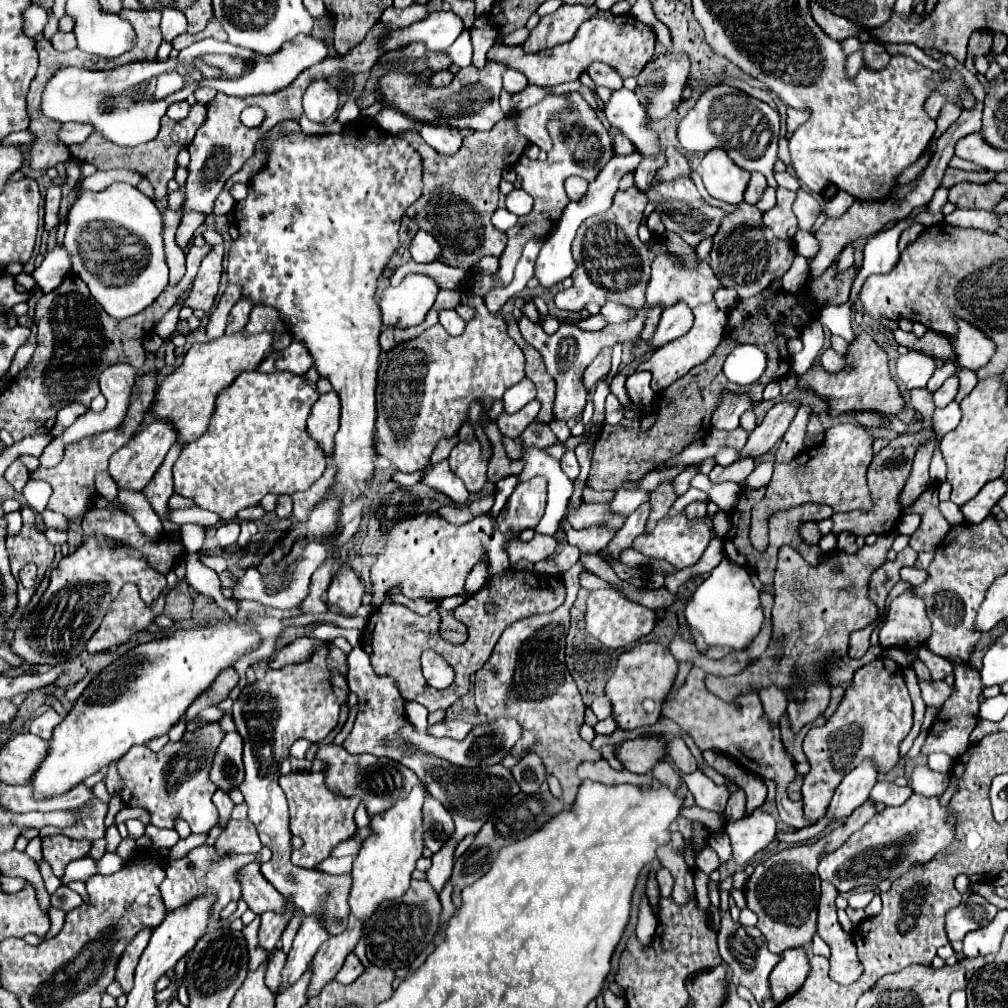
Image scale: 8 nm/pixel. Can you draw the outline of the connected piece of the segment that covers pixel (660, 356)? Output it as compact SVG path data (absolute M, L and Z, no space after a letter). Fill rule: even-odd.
M716 302L712 304L702 304L694 310L694 326L680 338L664 344L662 348L658 348L648 360L644 360L636 370L648 370L652 374L652 390L654 392L662 392L666 390L672 382L676 382L678 378L682 378L688 370L692 370L696 364L702 364L704 360L708 360L716 346L722 342L724 338L724 330L728 324L728 314L726 310L720 310L716 306Z

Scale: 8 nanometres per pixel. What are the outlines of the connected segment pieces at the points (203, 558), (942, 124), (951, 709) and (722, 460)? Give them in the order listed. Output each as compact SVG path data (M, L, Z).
M200 553L200 561L208 568L214 570L218 575L227 569L227 563L221 556L207 556Z
M946 104L946 106L942 108L940 118L938 118L938 128L936 128L936 132L934 132L934 140L938 140L938 136L942 136L942 134L946 132L946 128L960 116L960 112L962 112L962 110L960 106L956 106L956 104Z
M948 658L954 666L954 674L956 674L956 692L944 702L942 712L938 714L936 722L930 728L930 734L926 738L926 744L922 748L922 754L932 754L932 752L946 752L952 758L958 758L960 754L964 754L970 746L970 734L976 726L976 712L978 712L978 696L982 690L982 680L980 680L980 670L974 668L968 662L956 660L956 658Z
M722 448L716 456L716 464L720 466L730 466L736 460L738 460L738 452L732 452L732 448Z

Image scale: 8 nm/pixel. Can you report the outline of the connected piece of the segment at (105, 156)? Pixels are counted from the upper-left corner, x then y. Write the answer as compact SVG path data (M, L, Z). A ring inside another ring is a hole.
M194 104L192 110L190 110L190 114L188 114L188 118L184 118L180 122L164 116L160 134L152 142L140 144L136 148L124 148L124 146L112 144L110 140L106 140L106 138L102 138L98 134L92 134L86 142L72 144L70 146L70 154L76 156L82 162L86 160L86 162L94 164L98 170L112 170L112 168L130 168L130 170L136 170L144 178L150 180L150 184L154 186L156 198L162 198L162 196L166 196L166 182L170 178L174 178L174 174L176 174L176 156L178 156L178 152L192 142L196 130L204 124L204 120L206 120L206 107L202 106L202 104ZM100 164L104 164L104 166L100 166Z

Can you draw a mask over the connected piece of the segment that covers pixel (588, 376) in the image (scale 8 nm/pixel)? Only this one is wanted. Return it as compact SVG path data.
M604 348L600 352L600 356L596 356L594 362L586 368L586 372L584 372L584 384L586 384L586 388L590 388L598 380L606 378L606 374L610 372L610 354L612 354L610 348Z

